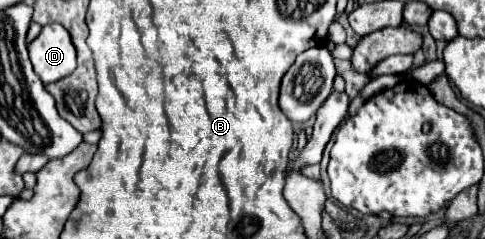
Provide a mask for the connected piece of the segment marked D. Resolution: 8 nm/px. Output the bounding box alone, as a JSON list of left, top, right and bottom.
[29,23,77,85]

